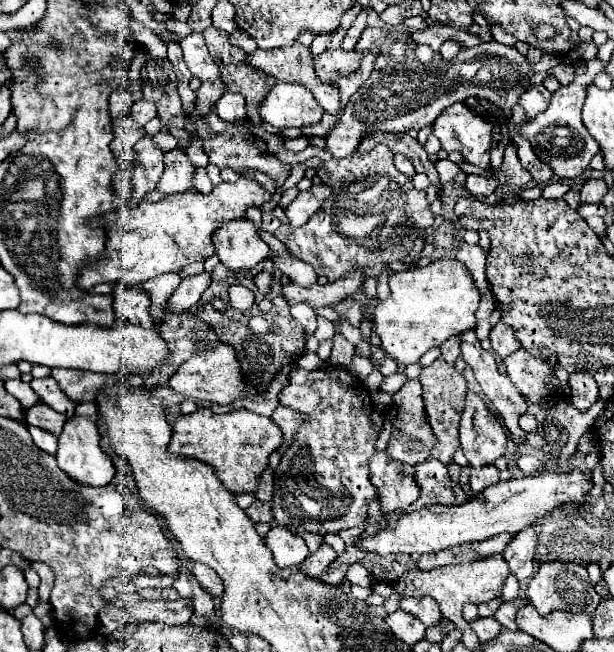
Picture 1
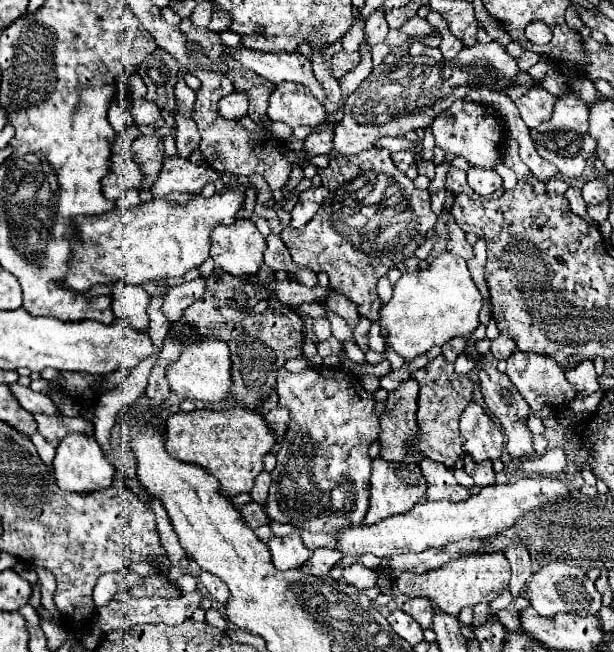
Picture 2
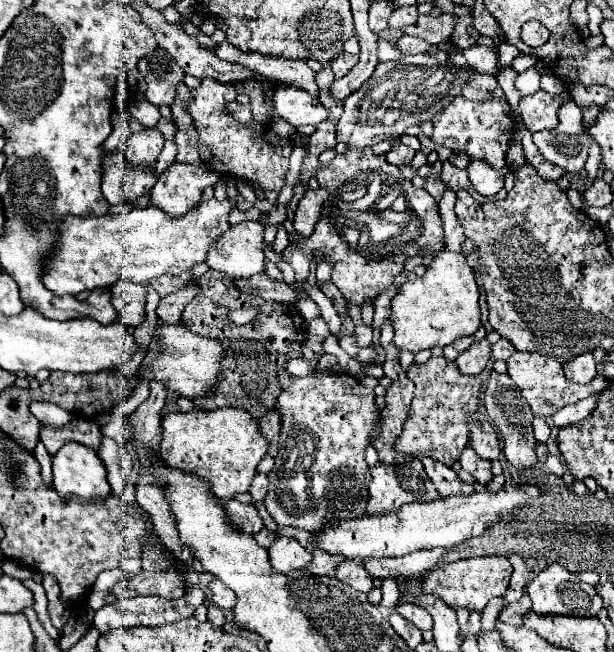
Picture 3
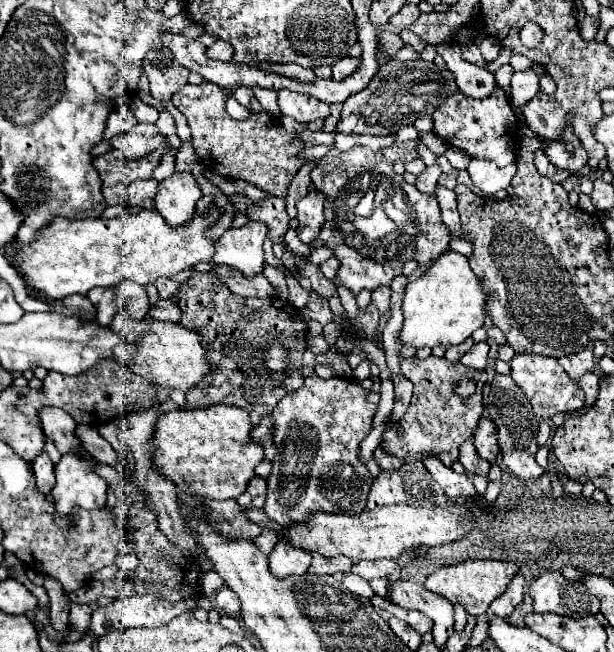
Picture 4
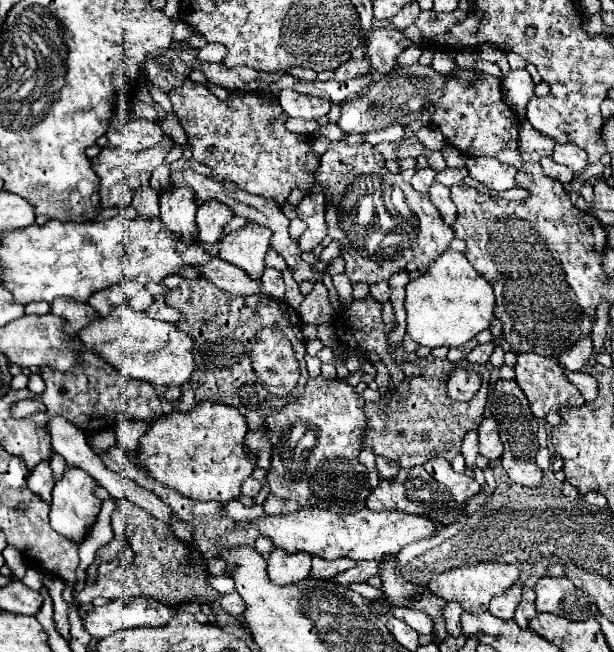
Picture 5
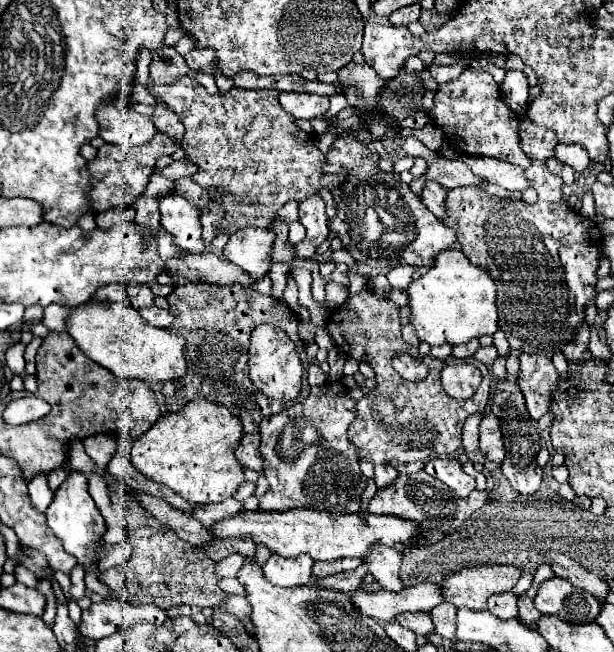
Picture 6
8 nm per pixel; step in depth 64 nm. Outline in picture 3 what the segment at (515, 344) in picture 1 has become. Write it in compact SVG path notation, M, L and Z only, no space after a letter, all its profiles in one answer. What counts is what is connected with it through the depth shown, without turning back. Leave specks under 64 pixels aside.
M500 338L496 344L492 344L494 360L504 360L506 362L512 356L512 352L514 352L514 346L506 338Z

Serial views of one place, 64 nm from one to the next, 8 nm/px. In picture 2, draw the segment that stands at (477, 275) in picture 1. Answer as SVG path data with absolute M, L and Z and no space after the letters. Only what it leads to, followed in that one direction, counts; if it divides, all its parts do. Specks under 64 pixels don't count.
M442 212L442 218L448 228L448 252L458 254L462 258L472 258L472 246L466 242L466 234L460 230L460 226L454 222L454 216L450 212Z

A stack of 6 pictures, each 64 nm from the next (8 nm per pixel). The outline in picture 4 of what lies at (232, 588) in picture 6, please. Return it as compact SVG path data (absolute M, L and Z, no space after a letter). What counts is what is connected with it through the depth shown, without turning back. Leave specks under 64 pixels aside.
M206 572L202 576L202 592L204 594L212 594L224 586L226 586L226 582L220 576L216 576L216 572Z

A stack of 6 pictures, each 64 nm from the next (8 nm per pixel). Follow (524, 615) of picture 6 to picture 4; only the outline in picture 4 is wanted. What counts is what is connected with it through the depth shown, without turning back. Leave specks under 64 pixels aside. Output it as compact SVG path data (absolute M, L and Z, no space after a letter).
M524 600L524 602L512 612L512 616L508 616L508 620L512 620L512 624L524 628L524 616L526 616L526 612L532 612L528 606L530 606L530 604L526 604L526 600Z

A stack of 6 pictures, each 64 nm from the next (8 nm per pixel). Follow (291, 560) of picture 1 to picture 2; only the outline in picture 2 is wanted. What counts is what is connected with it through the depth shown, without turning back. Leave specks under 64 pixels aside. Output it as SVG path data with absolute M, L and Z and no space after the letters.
M288 534L288 536L274 536L268 542L268 548L272 552L272 564L278 570L290 570L290 568L300 568L308 558L310 558L310 550L302 544L300 536Z

